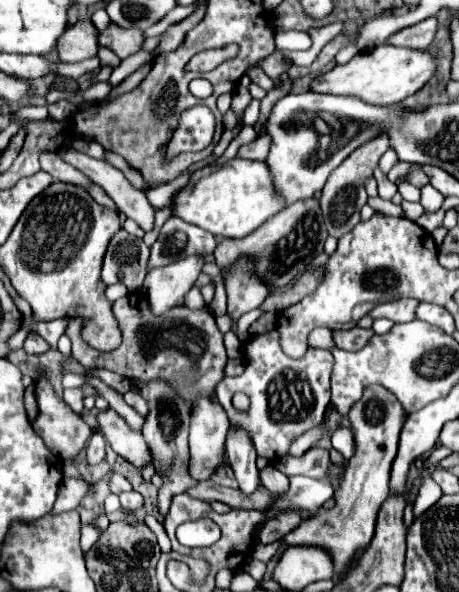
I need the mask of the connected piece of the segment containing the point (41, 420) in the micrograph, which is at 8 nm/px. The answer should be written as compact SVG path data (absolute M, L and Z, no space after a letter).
M35 384L39 416L33 422L33 430L43 438L47 448L59 458L75 458L85 442L91 438L91 428L83 422L79 414L75 414L63 400L59 400L47 384Z

